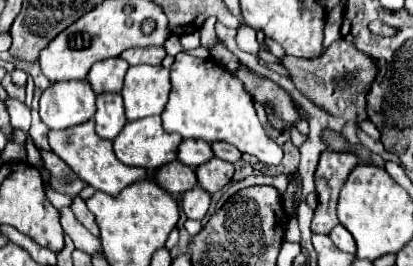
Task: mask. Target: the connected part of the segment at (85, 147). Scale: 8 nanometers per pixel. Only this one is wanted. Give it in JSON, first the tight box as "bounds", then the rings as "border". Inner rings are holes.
{"bounds":[49,121,145,195],"border":[[[87,121],[63,131],[49,131],[49,145],[51,149],[89,185],[93,185],[95,189],[107,193],[107,195],[119,195],[127,185],[139,181],[145,177],[145,169],[137,169],[137,167],[129,167],[123,165],[115,153],[113,153],[113,143],[107,139],[101,139],[95,133],[95,121]]]}

